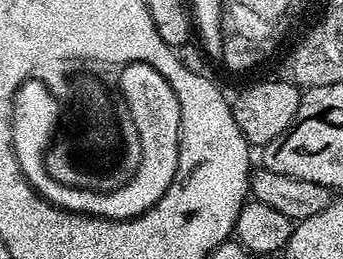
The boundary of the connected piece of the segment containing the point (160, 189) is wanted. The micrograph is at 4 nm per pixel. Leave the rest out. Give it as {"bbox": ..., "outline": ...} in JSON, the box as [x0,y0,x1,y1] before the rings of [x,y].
{"bbox":[86,64,181,220],"outline":[[[125,64],[122,65],[119,76],[119,92],[123,95],[123,100],[127,103],[127,108],[131,111],[131,124],[135,127],[135,132],[139,135],[139,169],[135,172],[135,177],[128,184],[120,183],[111,192],[104,192],[94,197],[86,211],[97,218],[105,220],[132,220],[134,216],[140,216],[147,212],[159,201],[169,190],[169,182],[173,182],[173,174],[177,168],[177,154],[179,153],[179,126],[181,124],[181,112],[177,102],[177,94],[165,82],[157,70],[148,64]]]}

